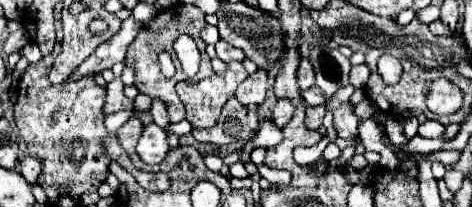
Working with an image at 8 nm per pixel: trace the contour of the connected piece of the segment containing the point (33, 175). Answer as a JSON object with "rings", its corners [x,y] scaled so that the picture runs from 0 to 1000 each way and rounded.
{"rings":[[[51,754],[47,773],[42,773],[42,841],[59,870],[59,879],[68,879],[68,889],[76,889],[76,870],[81,870],[81,850],[85,850],[85,773],[81,763],[72,763],[72,754]]]}

